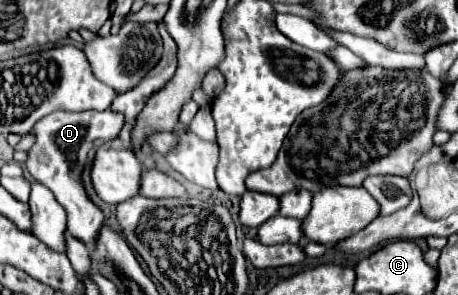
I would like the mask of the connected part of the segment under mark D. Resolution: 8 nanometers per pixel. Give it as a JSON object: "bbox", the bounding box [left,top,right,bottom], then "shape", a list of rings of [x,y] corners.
{"bbox":[26,110,124,246],"shape":[[[112,110],[96,112],[54,112],[34,124],[30,134],[34,136],[34,144],[28,150],[26,168],[32,178],[52,190],[56,200],[64,206],[68,214],[68,232],[82,240],[88,246],[94,246],[94,238],[104,222],[104,212],[88,198],[82,184],[82,166],[88,160],[88,152],[92,148],[100,148],[122,130],[124,118],[122,114],[114,114]]]}

